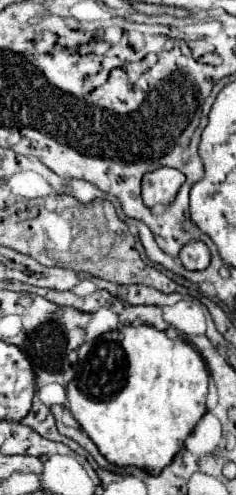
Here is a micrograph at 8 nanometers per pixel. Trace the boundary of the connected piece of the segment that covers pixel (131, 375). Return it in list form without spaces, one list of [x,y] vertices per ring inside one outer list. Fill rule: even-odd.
[[[123,325],[117,331],[109,331],[109,333],[103,333],[101,337],[93,339],[93,341],[85,341],[77,349],[77,353],[79,353],[79,361],[73,365],[75,367],[75,377],[67,385],[67,401],[69,401],[69,409],[71,409],[73,417],[81,423],[83,431],[89,433],[89,437],[93,439],[93,443],[97,445],[97,449],[107,457],[107,461],[117,463],[117,465],[135,465],[135,467],[145,469],[147,473],[153,473],[153,475],[161,473],[161,469],[165,465],[169,465],[173,461],[173,457],[181,451],[185,437],[193,431],[193,427],[197,425],[197,421],[207,411],[207,381],[209,379],[207,379],[207,369],[205,369],[205,363],[203,363],[201,355],[189,343],[179,341],[179,339],[169,339],[165,335],[165,331],[159,331],[153,325]]]

